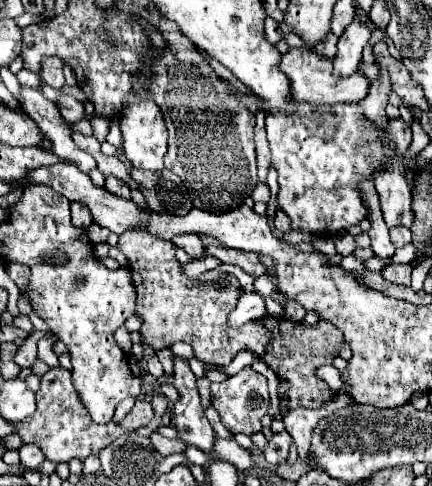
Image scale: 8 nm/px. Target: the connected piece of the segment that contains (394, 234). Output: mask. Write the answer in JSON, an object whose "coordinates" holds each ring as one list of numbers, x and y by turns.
{"coordinates":[[392,227,390,229,390,239,396,247,404,247,406,243,412,241,412,231,408,227]]}

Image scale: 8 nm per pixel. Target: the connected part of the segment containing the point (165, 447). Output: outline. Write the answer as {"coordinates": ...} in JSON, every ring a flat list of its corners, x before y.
{"coordinates":[[152,433,152,435,150,435,150,441,152,441,152,447,154,447,156,451,160,451,162,455,182,453,184,447,186,447,184,441,180,441,180,439,168,439,168,437,160,435,160,433]]}

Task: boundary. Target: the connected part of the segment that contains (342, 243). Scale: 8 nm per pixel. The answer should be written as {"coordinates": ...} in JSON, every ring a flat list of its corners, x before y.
{"coordinates":[[340,231,338,235,334,235,334,243,340,255,350,255,356,251,356,241,354,235,350,235,348,231]]}

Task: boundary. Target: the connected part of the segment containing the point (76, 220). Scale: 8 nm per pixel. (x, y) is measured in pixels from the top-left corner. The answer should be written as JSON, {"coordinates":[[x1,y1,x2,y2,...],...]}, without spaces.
{"coordinates":[[72,203,70,209,72,209,72,225,74,225,74,227,86,231,86,229,94,223,88,207,84,207,83,203]]}

